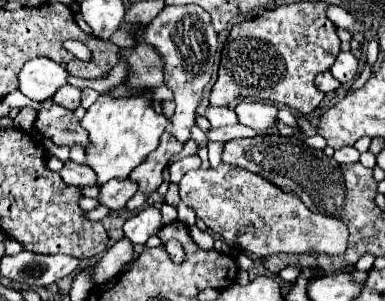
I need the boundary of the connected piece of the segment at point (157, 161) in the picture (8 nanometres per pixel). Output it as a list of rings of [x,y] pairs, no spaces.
[[[168,130],[160,138],[160,146],[148,154],[148,158],[132,170],[132,180],[140,184],[142,192],[154,192],[162,184],[162,170],[168,166],[168,160],[184,148],[182,142],[176,142]]]

